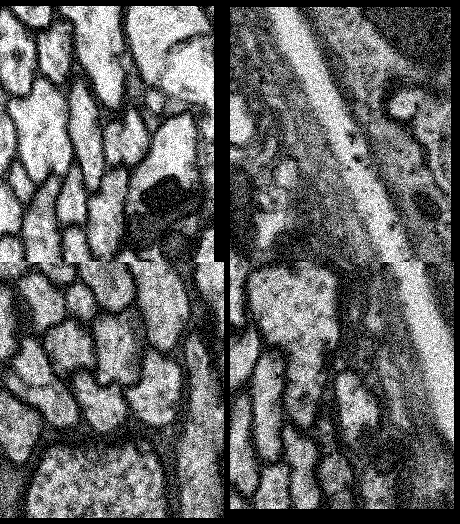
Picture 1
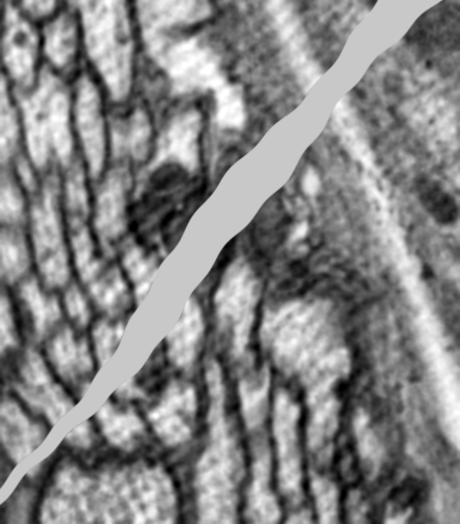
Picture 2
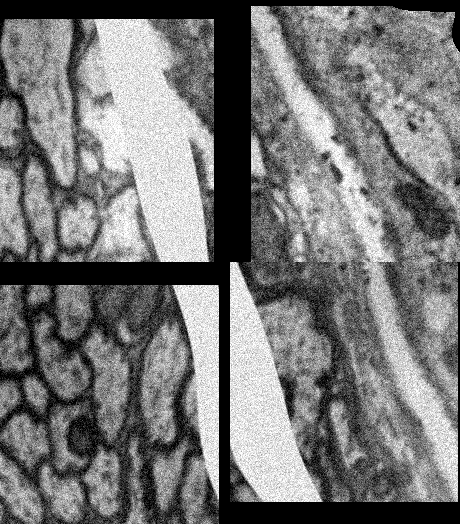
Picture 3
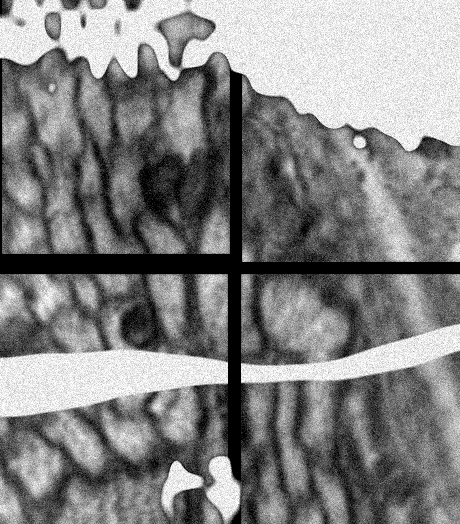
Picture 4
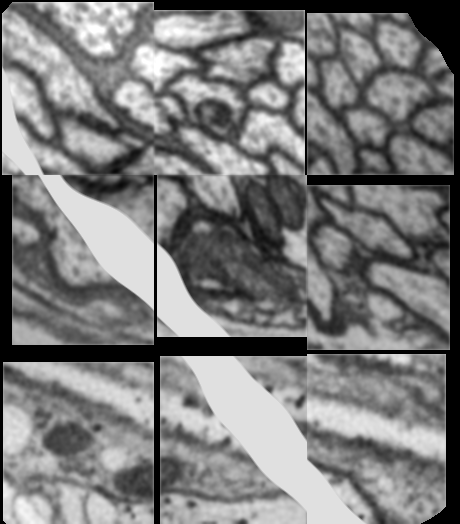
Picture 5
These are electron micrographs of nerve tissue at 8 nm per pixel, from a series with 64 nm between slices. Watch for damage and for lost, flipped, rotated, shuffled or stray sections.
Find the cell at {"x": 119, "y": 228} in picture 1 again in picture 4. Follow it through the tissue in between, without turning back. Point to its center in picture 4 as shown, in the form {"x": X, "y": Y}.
{"x": 124, "y": 190}

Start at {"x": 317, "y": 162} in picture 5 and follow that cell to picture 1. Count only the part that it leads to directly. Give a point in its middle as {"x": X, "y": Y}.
{"x": 72, "y": 201}

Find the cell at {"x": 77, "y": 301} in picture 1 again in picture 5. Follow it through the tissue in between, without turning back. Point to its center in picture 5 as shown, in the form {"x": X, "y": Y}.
{"x": 264, "y": 92}

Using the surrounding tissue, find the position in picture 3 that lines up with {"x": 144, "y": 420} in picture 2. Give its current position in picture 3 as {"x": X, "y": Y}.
{"x": 79, "y": 483}

